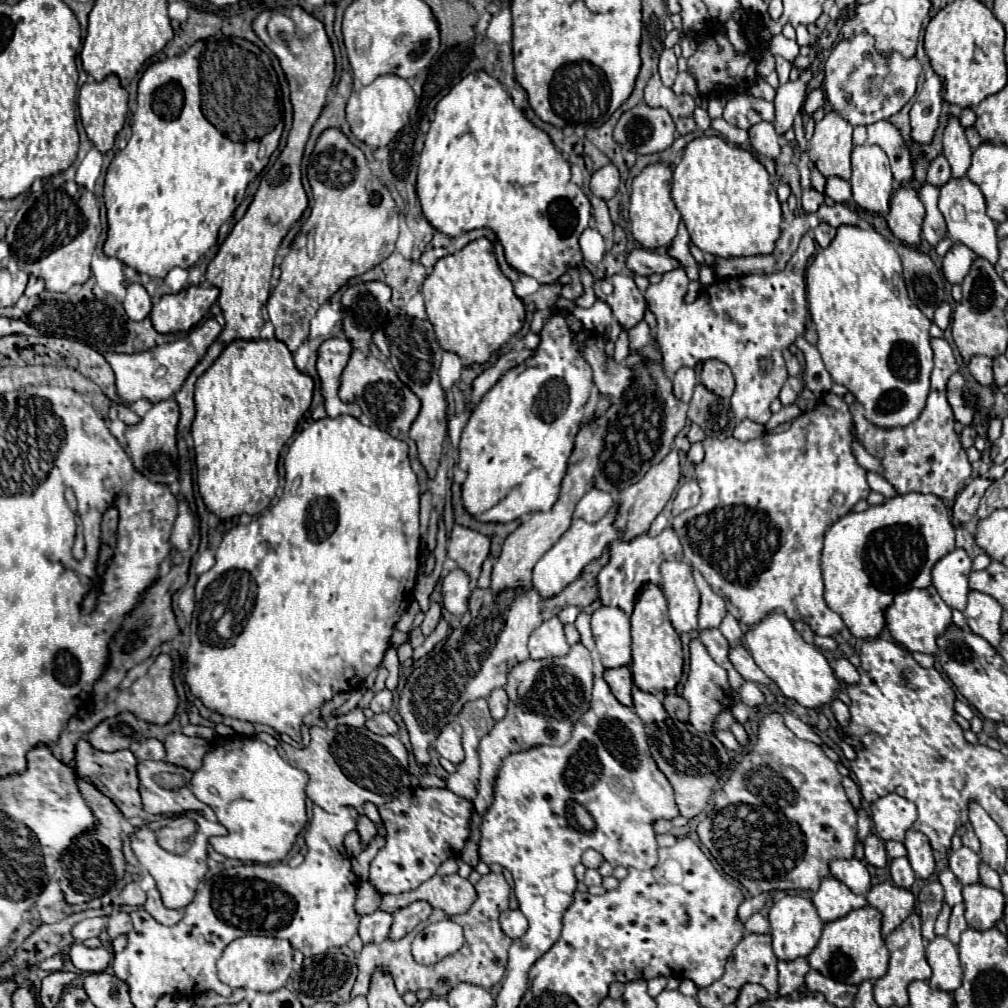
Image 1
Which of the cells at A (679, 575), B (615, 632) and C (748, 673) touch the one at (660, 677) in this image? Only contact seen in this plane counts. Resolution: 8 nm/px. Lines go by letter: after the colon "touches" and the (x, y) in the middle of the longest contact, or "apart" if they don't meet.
A: touches (667, 611)
B: touches (631, 641)
C: apart

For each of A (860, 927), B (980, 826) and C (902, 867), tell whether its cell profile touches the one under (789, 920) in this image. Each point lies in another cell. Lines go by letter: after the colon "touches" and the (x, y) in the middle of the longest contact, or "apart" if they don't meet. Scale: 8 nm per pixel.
A: touches (817, 941)
B: apart
C: apart

